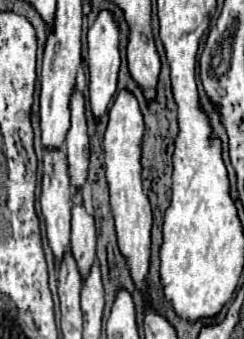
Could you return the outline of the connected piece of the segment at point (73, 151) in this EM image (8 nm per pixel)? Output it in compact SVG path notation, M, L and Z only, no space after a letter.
M78 89L70 99L70 129L66 133L66 155L70 181L74 187L82 189L88 173L88 127L86 127L84 93Z

